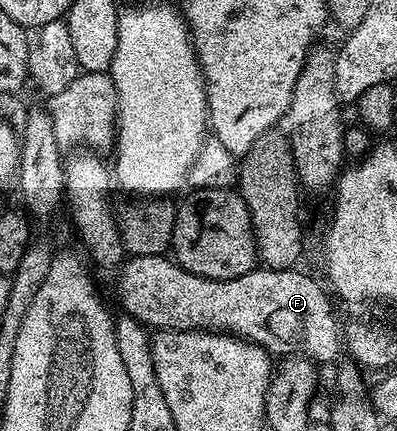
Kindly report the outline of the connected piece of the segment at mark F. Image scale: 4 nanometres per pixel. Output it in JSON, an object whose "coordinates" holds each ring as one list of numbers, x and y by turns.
{"coordinates":[[166,254,133,255,120,268,119,297,126,314,148,329,230,333,263,347,272,357,301,355,316,365,331,363,343,347,339,319,331,308,324,284,299,270,256,269,232,279,206,279,189,273]]}

